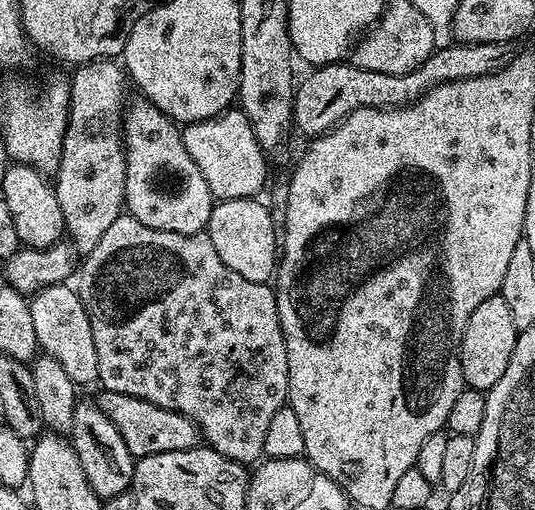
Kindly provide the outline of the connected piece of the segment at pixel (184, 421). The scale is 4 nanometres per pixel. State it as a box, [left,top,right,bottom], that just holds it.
[95,391,199,457]

